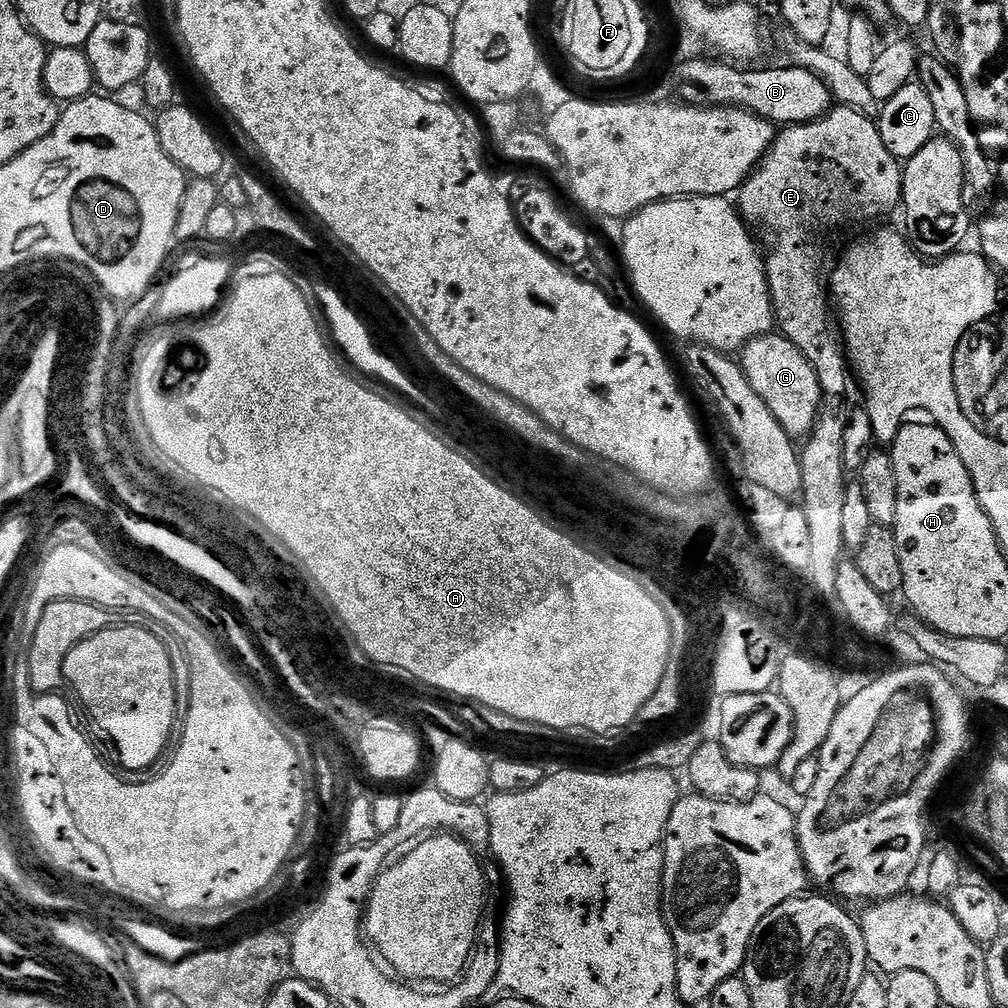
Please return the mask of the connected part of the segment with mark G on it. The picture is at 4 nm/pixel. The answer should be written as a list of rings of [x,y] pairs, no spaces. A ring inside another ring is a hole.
[[[769,334],[756,336],[742,349],[742,367],[750,386],[770,406],[770,414],[793,438],[804,438],[812,431],[812,427],[822,411],[822,393],[818,376],[814,374],[814,366],[785,336]]]

